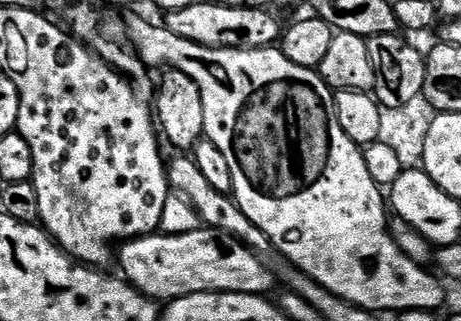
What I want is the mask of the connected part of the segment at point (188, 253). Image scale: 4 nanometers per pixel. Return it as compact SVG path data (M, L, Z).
M199 227L187 233L151 233L149 237L136 237L125 242L120 249L120 261L125 280L134 285L146 297L160 303L169 303L177 297L187 297L193 293L256 293L269 294L274 285L276 273L266 266L267 262L250 249L245 242L218 229Z

